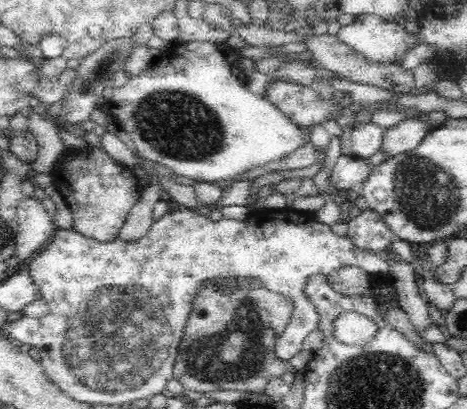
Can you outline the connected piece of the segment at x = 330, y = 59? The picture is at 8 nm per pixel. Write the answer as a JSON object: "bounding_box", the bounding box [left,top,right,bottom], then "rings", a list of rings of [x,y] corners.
{"bounding_box":[305,35,418,95],"rings":[[[336,35],[309,36],[305,40],[308,50],[314,55],[315,65],[329,72],[334,72],[338,78],[351,81],[355,84],[375,86],[397,95],[407,95],[416,86],[418,79],[414,76],[413,68],[405,68],[401,63],[381,61],[369,61],[368,58],[353,50],[348,44],[341,42]]]}

